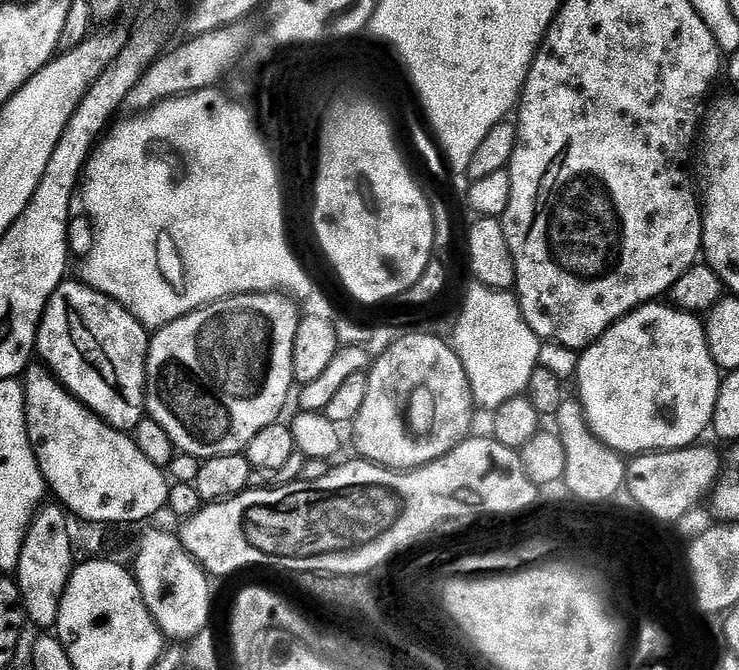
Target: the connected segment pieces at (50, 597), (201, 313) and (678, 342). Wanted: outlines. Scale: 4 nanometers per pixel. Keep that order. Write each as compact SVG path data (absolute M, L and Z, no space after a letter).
M43 507L28 530L21 550L21 560L14 571L14 579L20 586L24 603L24 615L40 627L40 630L55 629L60 603L68 580L72 576L72 536L68 533L69 513L63 507Z
M258 292L247 296L229 296L215 304L170 322L151 337L148 346L148 387L146 412L172 440L173 449L197 456L203 462L215 456L241 454L250 438L281 419L280 411L288 404L294 377L294 338L302 315L289 297L276 292Z
M664 302L643 304L635 312L629 312L627 316L622 317L621 320L617 320L595 344L589 344L587 348L583 349L580 357L580 365L574 377L574 384L580 387L578 399L581 408L584 410L584 418L588 422L589 428L592 429L593 434L599 440L604 441L608 447L613 448L613 450L621 454L647 454L649 452L663 452L665 450L687 448L695 445L699 441L696 439L704 431L709 431L712 423L712 415L716 409L720 385L722 383L722 372L721 369L716 367L714 358L710 354L710 346L704 333L701 317L691 312L682 312L675 306L665 304Z

